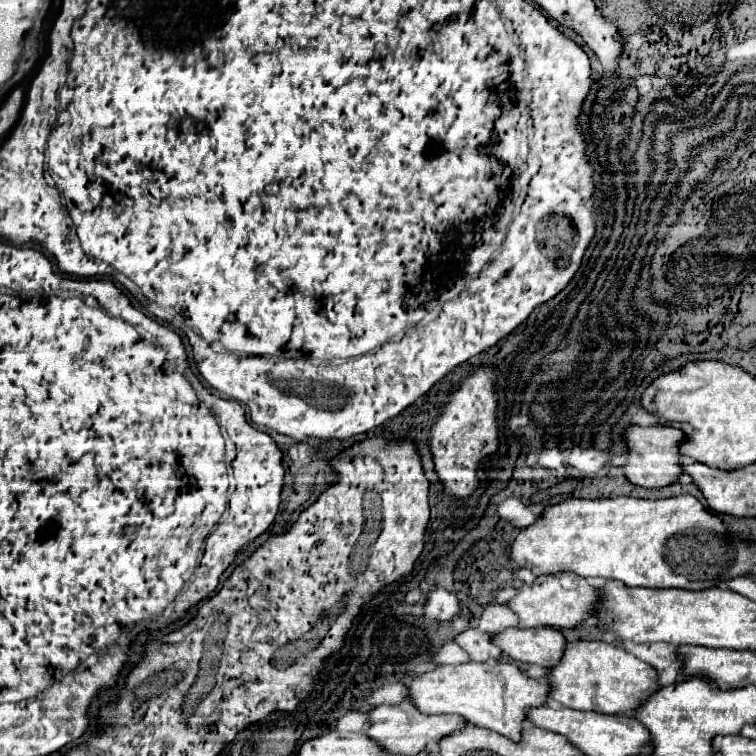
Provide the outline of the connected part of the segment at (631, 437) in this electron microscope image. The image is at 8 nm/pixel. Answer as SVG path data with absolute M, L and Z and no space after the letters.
M658 425L658 427L630 427L626 433L628 439L628 465L622 467L628 481L640 487L648 487L648 489L662 489L668 485L678 483L678 477L684 475L682 469L682 461L680 461L680 451L678 447L686 441L684 431L668 427L668 425Z

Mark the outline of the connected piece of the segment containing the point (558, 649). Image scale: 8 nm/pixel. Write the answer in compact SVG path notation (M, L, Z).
M504 629L496 633L496 645L508 657L526 665L554 667L566 649L566 639L558 629Z

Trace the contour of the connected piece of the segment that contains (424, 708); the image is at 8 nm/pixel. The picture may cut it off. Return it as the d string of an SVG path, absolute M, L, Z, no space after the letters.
M466 663L466 665L440 665L432 673L422 673L410 685L410 701L422 713L450 713L462 715L472 725L496 731L512 741L518 741L524 731L528 711L546 705L550 683L530 679L518 665L512 663Z

